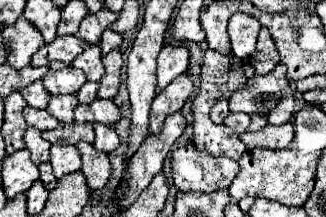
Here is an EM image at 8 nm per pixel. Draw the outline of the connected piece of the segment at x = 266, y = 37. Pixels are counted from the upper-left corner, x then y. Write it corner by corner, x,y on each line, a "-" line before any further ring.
261,28
259,38
257,38
257,48
247,58
247,62
255,68
255,74
267,74
279,64
279,54
267,28

